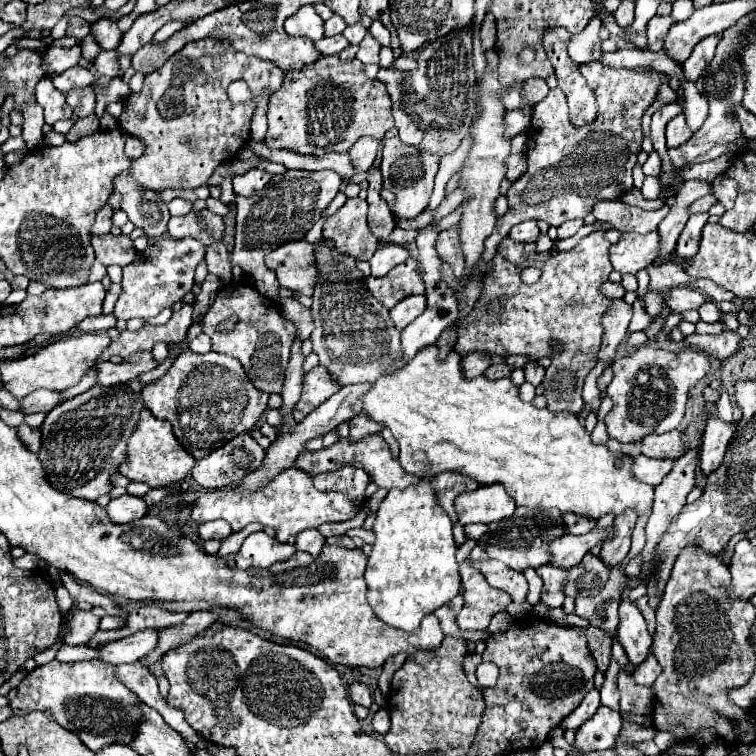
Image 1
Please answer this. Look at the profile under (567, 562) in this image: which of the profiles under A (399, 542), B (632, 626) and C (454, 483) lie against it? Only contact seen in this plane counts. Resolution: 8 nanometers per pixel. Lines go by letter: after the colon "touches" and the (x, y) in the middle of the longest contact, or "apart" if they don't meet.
A: apart
B: apart
C: apart

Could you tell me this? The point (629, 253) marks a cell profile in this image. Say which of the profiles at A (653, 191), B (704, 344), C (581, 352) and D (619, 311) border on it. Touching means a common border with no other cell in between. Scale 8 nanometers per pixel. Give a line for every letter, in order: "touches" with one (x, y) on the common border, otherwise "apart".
A: apart
B: apart
C: touches (609, 258)
D: apart

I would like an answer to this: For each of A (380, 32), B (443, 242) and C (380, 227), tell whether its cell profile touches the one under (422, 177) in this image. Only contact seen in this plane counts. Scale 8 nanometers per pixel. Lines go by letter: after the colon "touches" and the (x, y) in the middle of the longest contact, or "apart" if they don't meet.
A: apart
B: apart
C: touches (382, 176)

